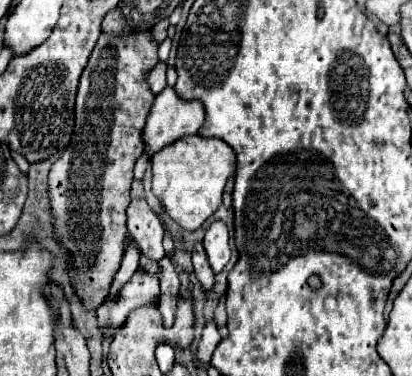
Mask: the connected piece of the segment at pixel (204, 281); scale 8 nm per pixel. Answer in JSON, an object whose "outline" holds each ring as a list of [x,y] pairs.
{"outline":[[[197,243],[193,249],[193,273],[195,273],[197,281],[201,283],[201,289],[205,293],[211,293],[211,289],[215,285],[215,273],[211,271],[211,265],[207,263],[207,255],[205,255],[201,243]]]}

